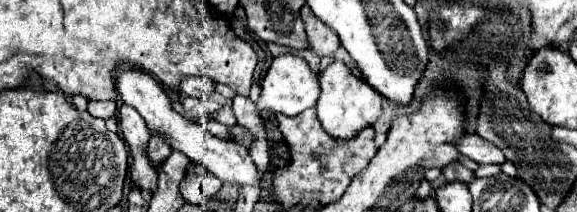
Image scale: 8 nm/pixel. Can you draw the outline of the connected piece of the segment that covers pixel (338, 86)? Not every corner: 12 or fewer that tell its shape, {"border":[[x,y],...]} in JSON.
{"border":[[344,62],[320,72],[324,130],[352,138],[378,120],[380,94]]}

